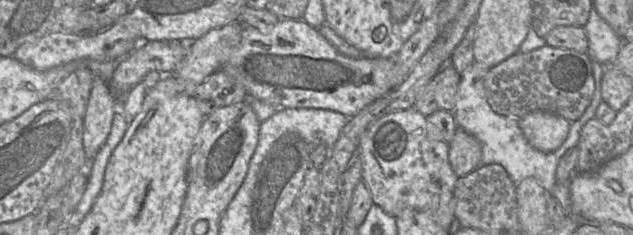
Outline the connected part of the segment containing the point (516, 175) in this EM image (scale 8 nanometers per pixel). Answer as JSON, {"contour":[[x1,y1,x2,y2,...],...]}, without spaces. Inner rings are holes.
{"contour":[[592,61,591,67,594,79,594,94,591,103,582,117,571,123,566,140,553,152,544,153,533,148,521,132,518,119,499,115,491,109,484,89,485,77,490,68,483,64,473,62,461,74,455,97,455,106,452,111,457,127,471,134,480,142,482,165,498,164,502,166,516,186,527,177,534,178,548,194,554,196,559,201,566,215,571,214,569,184,559,184,556,181,556,169,565,153,578,145,583,126,589,120,595,118,597,107,602,102,601,79,606,66]]}

